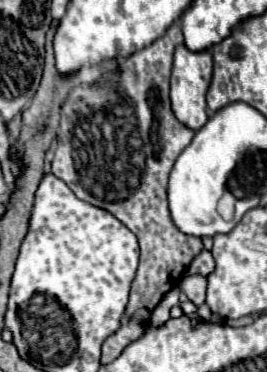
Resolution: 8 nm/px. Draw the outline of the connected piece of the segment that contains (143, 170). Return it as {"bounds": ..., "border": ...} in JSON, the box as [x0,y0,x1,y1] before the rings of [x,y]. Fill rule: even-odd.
{"bounds":[52,23,204,351],"border":[[[172,23],[162,37],[158,37],[152,45],[132,53],[120,65],[118,63],[104,65],[102,75],[94,83],[82,83],[74,91],[70,91],[60,117],[62,125],[60,125],[58,149],[52,161],[52,173],[58,179],[62,179],[78,199],[110,211],[138,237],[140,243],[140,267],[130,289],[130,303],[120,321],[118,351],[124,351],[132,341],[140,339],[146,333],[146,329],[150,327],[150,317],[158,307],[158,303],[162,301],[162,297],[182,281],[182,275],[190,267],[192,259],[204,249],[202,239],[186,237],[178,233],[178,229],[174,229],[166,201],[168,173],[176,157],[194,137],[194,131],[186,129],[184,125],[178,125],[176,117],[172,115],[168,99],[172,55],[178,45],[178,39],[182,43],[182,31],[178,23]],[[114,69],[120,69],[120,73],[116,75]]]}

